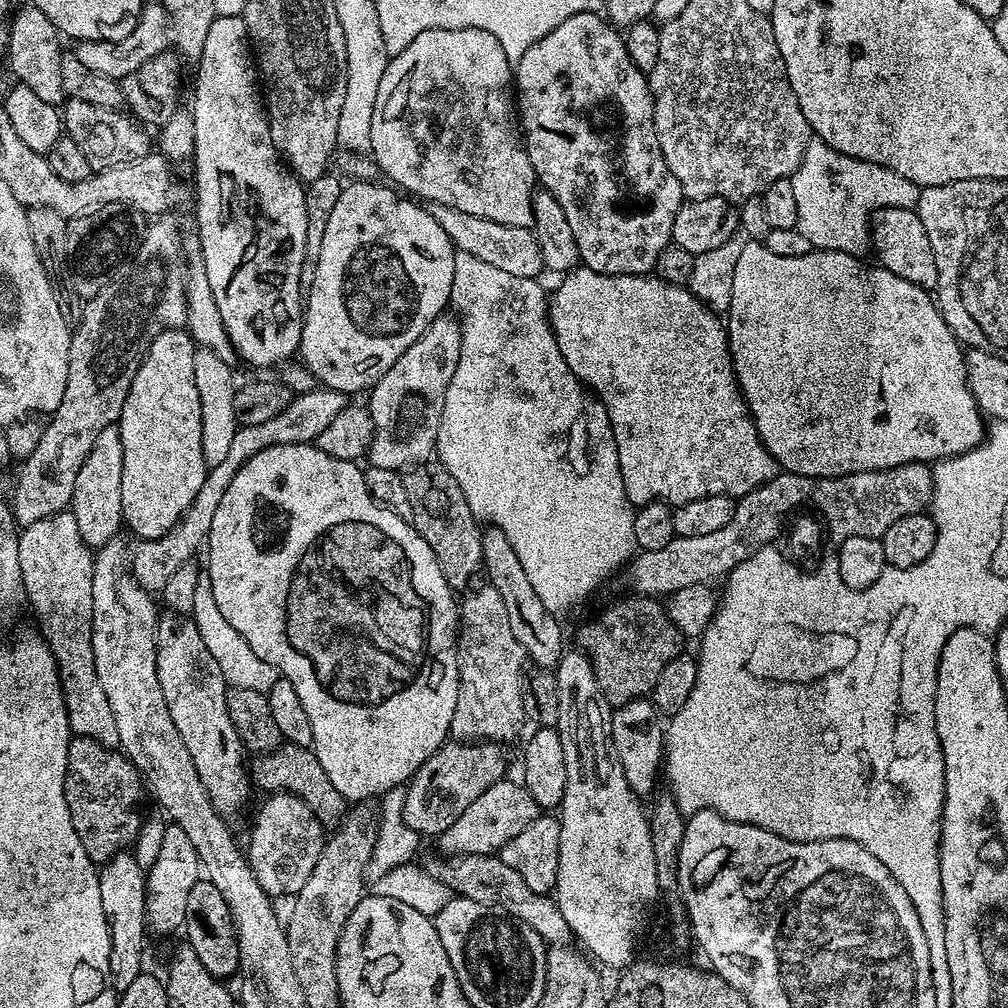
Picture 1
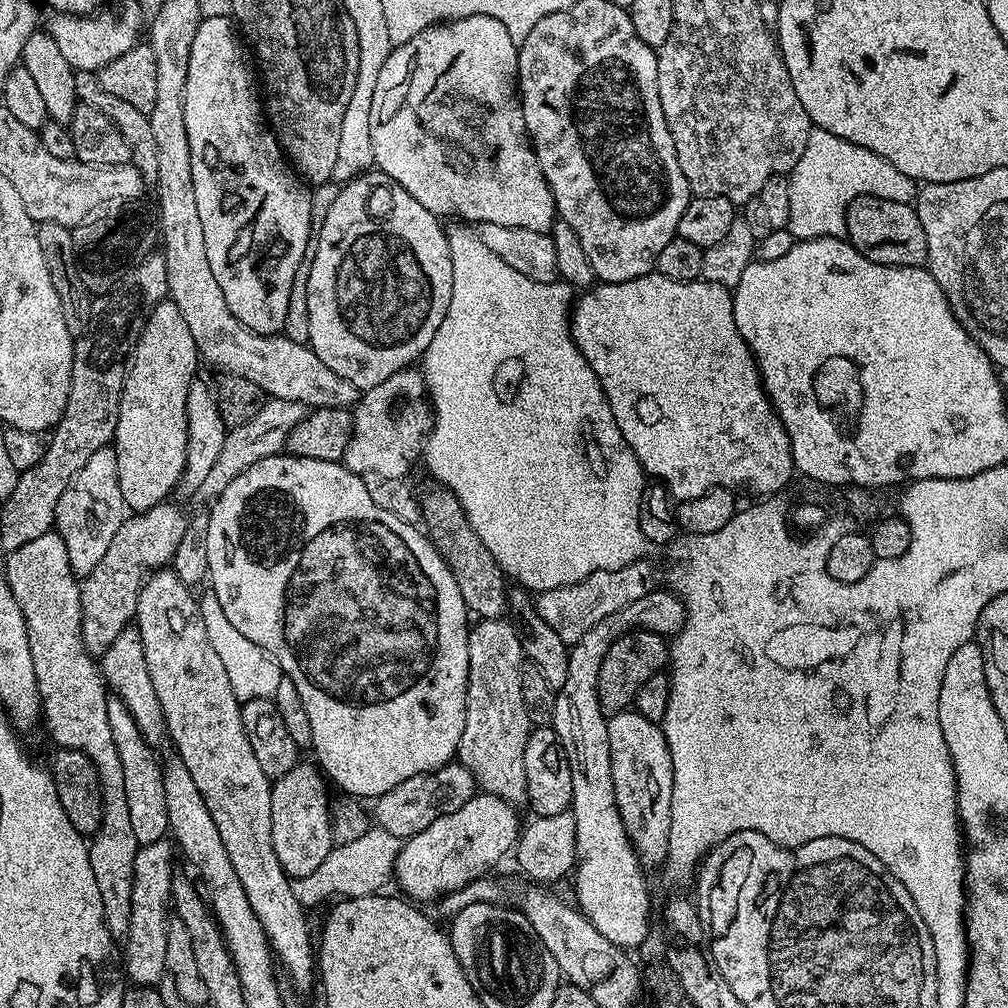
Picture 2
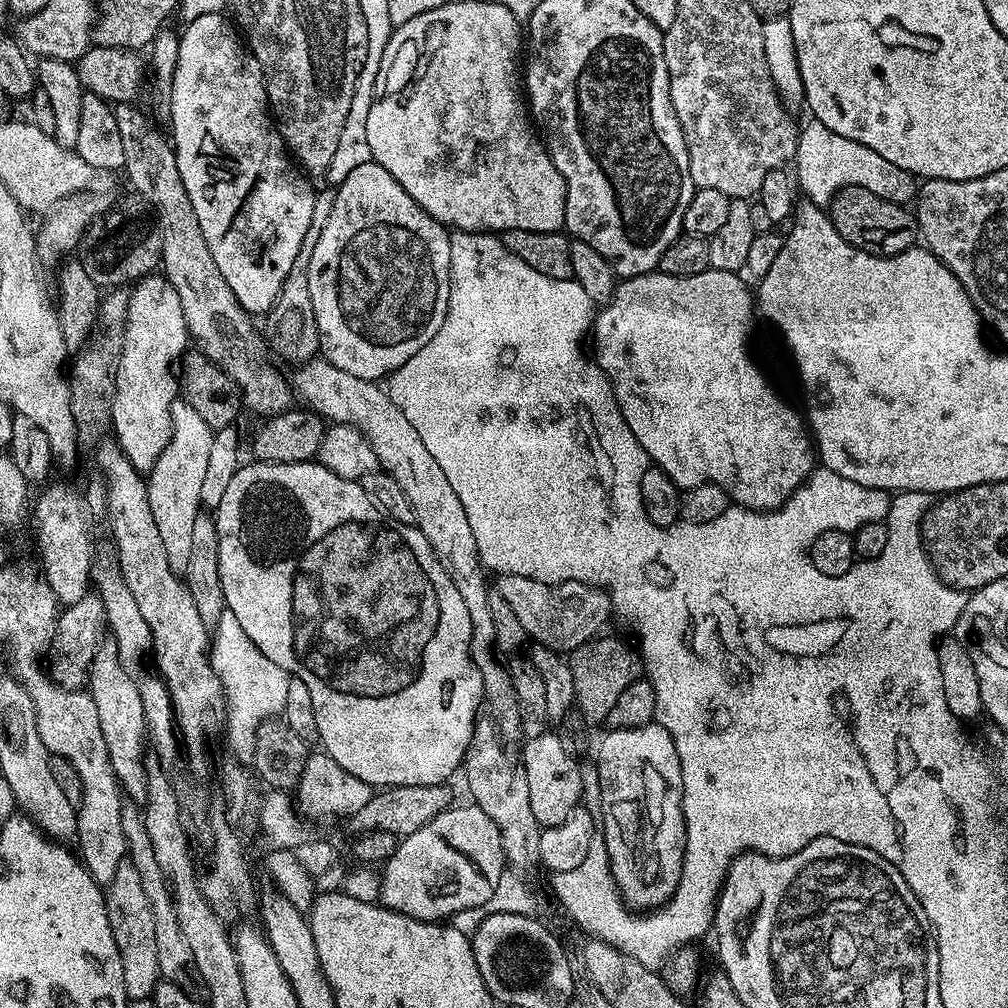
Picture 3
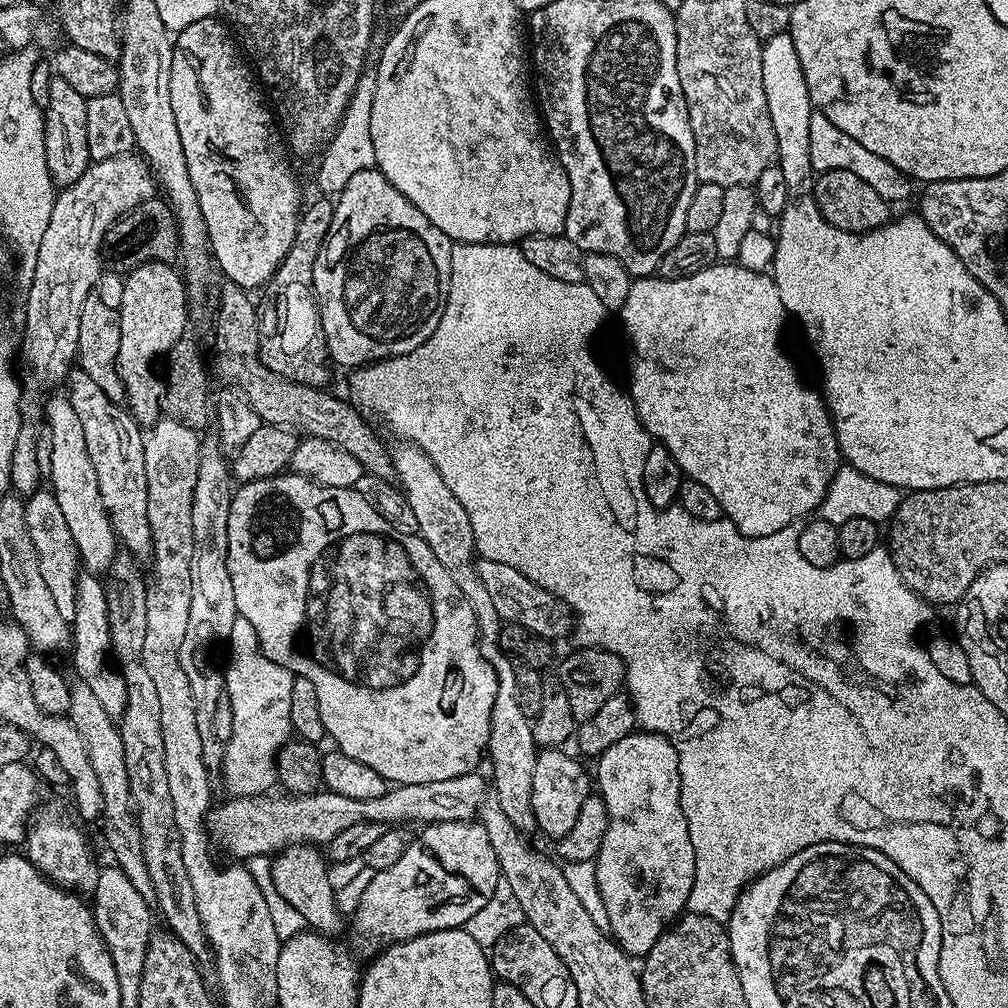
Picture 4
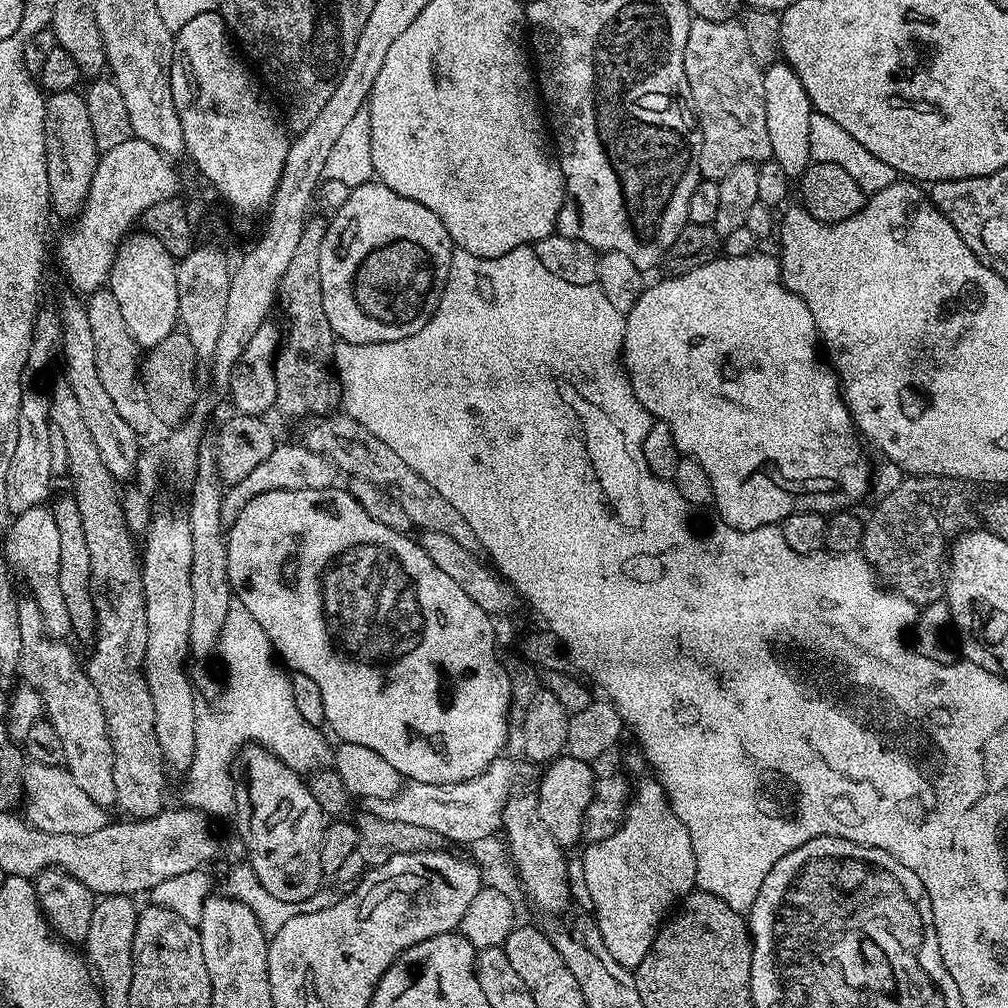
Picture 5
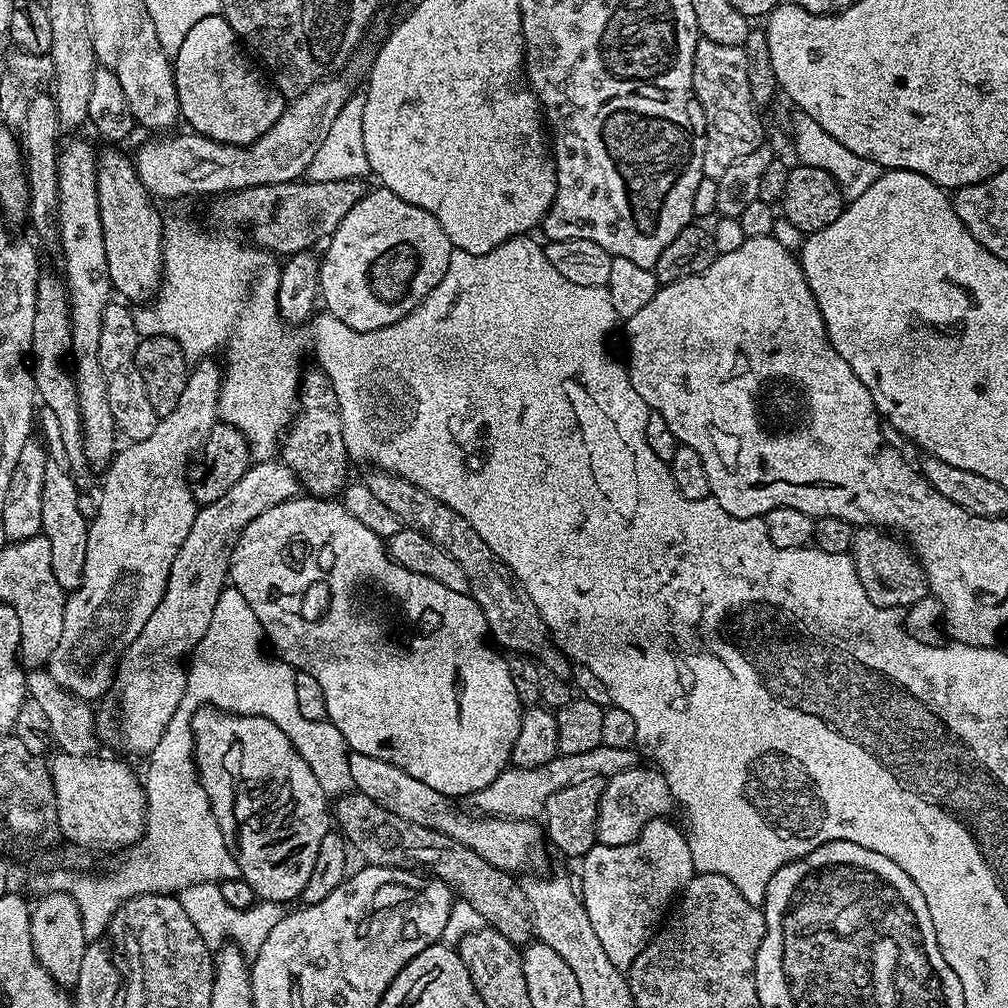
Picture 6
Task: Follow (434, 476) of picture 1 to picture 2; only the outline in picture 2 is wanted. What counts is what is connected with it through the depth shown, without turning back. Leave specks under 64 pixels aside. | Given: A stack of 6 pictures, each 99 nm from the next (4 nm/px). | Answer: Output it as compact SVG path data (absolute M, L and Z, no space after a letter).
M444 486L436 487L440 488L430 491L425 497L423 495L420 500L421 521L426 534L447 561L469 613L484 620L501 619L508 604L508 580L504 569L498 566L495 553L488 548L488 544L474 533L455 493Z

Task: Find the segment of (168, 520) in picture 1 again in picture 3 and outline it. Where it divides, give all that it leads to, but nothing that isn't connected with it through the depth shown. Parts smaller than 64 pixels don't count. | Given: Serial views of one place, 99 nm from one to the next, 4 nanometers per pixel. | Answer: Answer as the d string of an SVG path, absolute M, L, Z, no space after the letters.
M149 274L144 279L135 281L134 287L131 289L128 297L128 321L126 322L126 330L124 331L124 345L122 346L122 354L120 355L120 364L116 367L116 393L112 399L112 422L110 428L113 433L116 431L114 439L120 445L120 449L126 454L126 458L130 458L130 462L141 474L147 474L152 471L154 462L158 462L162 450L166 450L166 446L170 442L170 434L172 433L172 407L176 399L178 399L178 393L182 388L176 367L179 365L184 353L189 351L189 348L190 337L188 327L186 326L186 318L182 314L182 298L178 298L178 290L174 290L174 286L163 274Z

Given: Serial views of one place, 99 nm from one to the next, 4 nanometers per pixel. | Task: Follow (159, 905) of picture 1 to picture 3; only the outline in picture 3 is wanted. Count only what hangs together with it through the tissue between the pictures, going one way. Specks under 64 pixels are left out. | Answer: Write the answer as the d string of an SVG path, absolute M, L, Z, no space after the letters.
M130 862L118 866L118 874L107 884L104 892L106 914L110 918L110 930L122 958L122 982L129 1000L147 1000L156 991L160 967L154 946L154 917L150 915L150 902L142 890L142 878Z

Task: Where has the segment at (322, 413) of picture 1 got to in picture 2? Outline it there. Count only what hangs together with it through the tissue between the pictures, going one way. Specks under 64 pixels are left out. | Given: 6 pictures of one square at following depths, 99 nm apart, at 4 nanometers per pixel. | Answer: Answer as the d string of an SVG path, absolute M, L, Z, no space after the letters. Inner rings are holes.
M265 399L264 405L258 414L254 414L254 418L250 418L250 422L242 422L242 426L234 426L225 431L218 462L214 462L210 474L206 474L206 482L202 482L199 495L205 496L208 502L215 502L222 490L226 490L226 486L230 486L230 482L234 482L234 478L238 478L238 474L242 474L251 464L262 462L262 458L281 455L290 438L290 430L294 430L294 426L298 426L305 415L304 405L298 402ZM165 502L146 512L129 515L122 526L118 526L118 534L114 534L106 554L98 566L83 577L80 586L80 633L84 639L84 649L91 656L103 656L110 642L114 642L120 631L133 623L140 587L153 570L171 565L174 550L178 550L178 542L182 542L182 534L186 534L189 517L189 513L184 513L178 505Z

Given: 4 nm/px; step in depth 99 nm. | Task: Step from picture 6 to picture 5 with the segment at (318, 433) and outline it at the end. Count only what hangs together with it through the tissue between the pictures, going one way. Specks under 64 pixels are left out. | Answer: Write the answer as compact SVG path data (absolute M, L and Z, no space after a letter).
M309 215L304 221L302 238L298 238L298 246L294 246L294 254L286 265L286 274L280 279L278 308L288 315L288 326L283 333L283 340L276 355L275 370L277 380L277 400L275 407L284 412L293 412L296 416L313 414L331 414L341 407L344 399L344 385L337 376L334 367L334 337L330 330L330 322L326 322L326 310L322 310L322 282L318 270L318 258L322 258L322 238L326 238L328 220L325 217Z

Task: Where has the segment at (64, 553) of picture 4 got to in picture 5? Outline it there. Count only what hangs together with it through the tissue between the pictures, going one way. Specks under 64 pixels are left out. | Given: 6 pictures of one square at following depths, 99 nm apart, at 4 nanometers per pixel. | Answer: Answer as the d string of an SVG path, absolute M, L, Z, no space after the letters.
M41 506L19 513L3 533L2 554L8 559L11 571L28 583L31 599L38 602L49 636L64 638L72 632L66 598L62 598L62 585L58 583L58 525L54 522L51 507Z

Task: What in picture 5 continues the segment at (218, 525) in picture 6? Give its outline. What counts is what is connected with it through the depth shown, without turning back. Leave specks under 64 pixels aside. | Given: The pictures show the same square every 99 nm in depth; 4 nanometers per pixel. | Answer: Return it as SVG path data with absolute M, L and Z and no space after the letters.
M277 443L276 449L270 454L270 458L266 458L266 462L262 462L257 469L246 474L246 478L242 478L242 482L231 485L225 491L225 521L235 520L236 515L246 506L246 502L250 502L250 498L258 498L258 494L266 494L270 490L322 490L323 488L331 488L335 481L332 479L335 476L338 476L338 472L332 461L327 460L322 454L304 447L303 443Z

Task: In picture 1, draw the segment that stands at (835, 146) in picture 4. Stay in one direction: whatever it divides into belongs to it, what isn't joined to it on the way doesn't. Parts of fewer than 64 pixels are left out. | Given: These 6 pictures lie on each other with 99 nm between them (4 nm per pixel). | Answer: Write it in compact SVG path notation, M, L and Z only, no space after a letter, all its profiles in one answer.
M814 138L802 154L798 170L792 173L794 198L798 205L796 228L811 242L813 249L849 252L863 257L870 248L870 221L879 208L915 208L920 187L886 166L850 158Z

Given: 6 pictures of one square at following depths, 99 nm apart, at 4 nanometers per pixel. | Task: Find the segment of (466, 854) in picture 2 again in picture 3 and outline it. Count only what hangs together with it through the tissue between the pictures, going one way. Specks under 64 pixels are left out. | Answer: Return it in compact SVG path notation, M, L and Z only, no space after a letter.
M465 802L461 808L449 806L438 818L430 818L422 830L403 837L397 843L393 854L382 868L380 876L379 903L384 907L406 914L415 920L444 922L462 910L483 909L491 898L498 878L506 871L506 854L502 850L502 838L494 818L486 814L479 806Z

